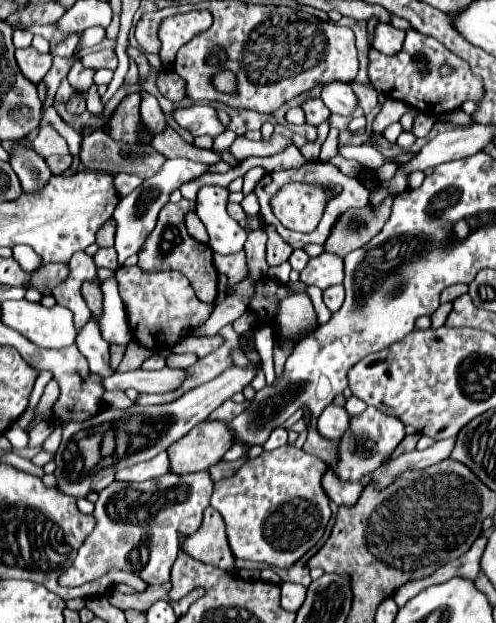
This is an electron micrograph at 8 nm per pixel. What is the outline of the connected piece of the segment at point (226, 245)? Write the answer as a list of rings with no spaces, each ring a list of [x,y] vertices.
[[[208,185],[198,191],[196,213],[208,229],[210,247],[222,255],[240,251],[244,247],[244,241],[248,235],[246,229],[240,227],[228,215],[226,205],[228,205],[228,189],[226,187]]]

